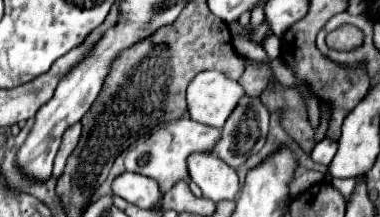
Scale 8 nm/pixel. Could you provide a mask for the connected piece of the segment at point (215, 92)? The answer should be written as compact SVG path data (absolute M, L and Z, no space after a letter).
M203 71L187 87L189 115L199 123L221 129L243 97L245 89L239 81L219 71Z

